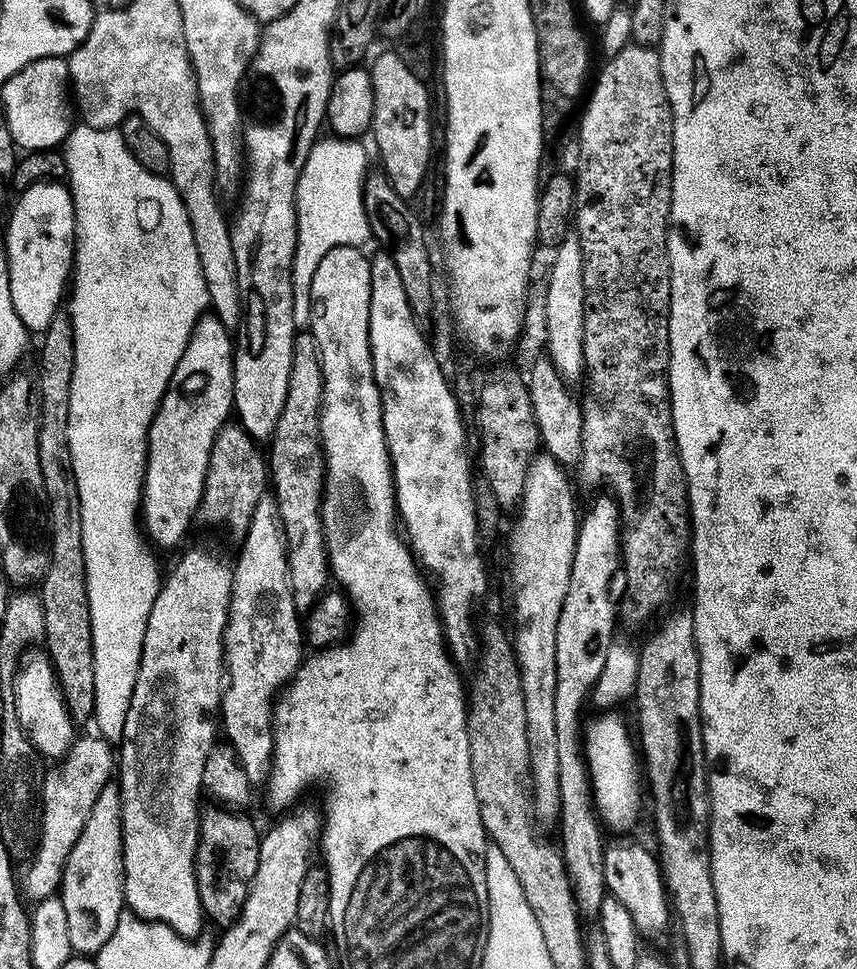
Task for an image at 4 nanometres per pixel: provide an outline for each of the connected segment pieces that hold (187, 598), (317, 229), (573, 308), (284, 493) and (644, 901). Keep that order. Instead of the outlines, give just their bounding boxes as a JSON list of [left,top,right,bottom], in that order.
[[118,548,232,938],[292,138,368,326],[544,239,585,382],[266,331,330,614],[604,839,670,941]]

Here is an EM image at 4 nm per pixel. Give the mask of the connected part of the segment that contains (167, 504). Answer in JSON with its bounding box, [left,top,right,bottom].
[142,314,234,548]

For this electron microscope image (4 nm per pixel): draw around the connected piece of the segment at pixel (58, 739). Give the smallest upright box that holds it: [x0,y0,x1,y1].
[10,650,74,762]

